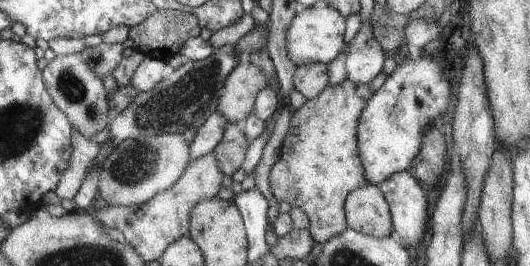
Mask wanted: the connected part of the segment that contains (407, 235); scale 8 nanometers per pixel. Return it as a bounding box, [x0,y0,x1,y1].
[379,171,429,245]

